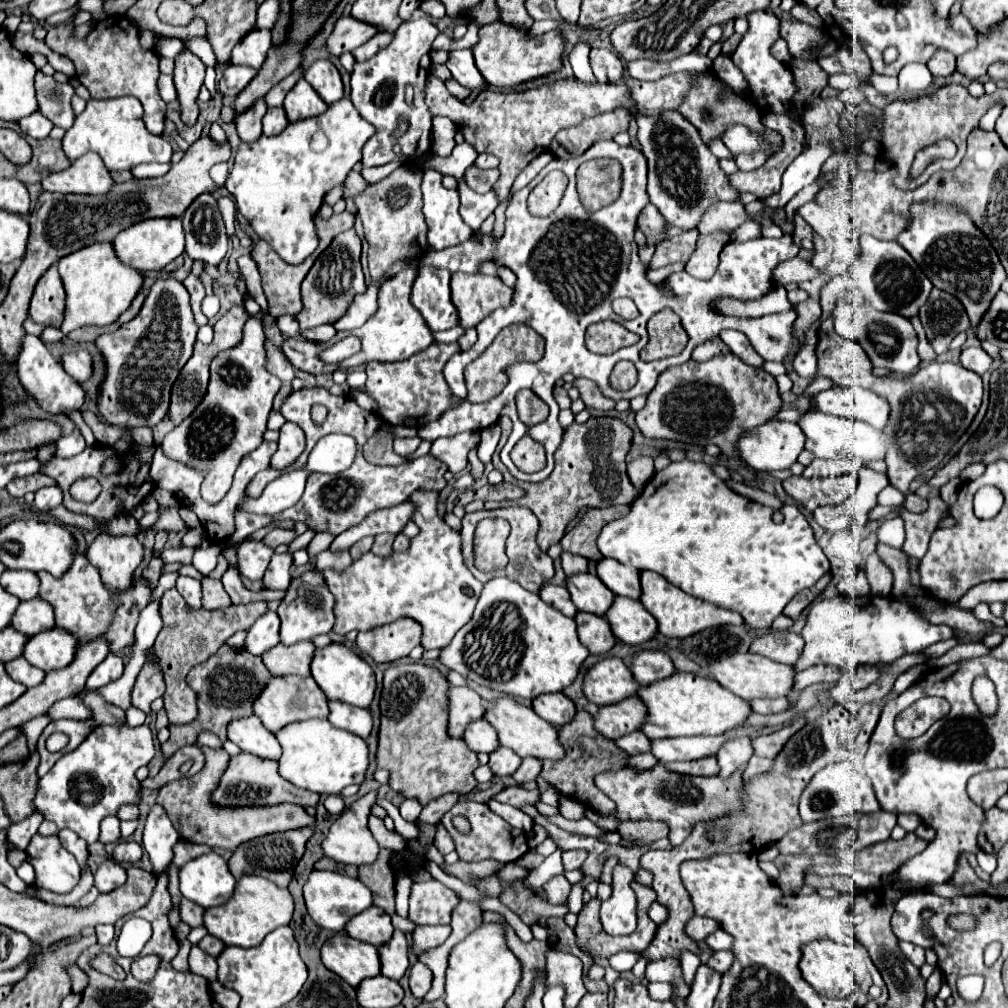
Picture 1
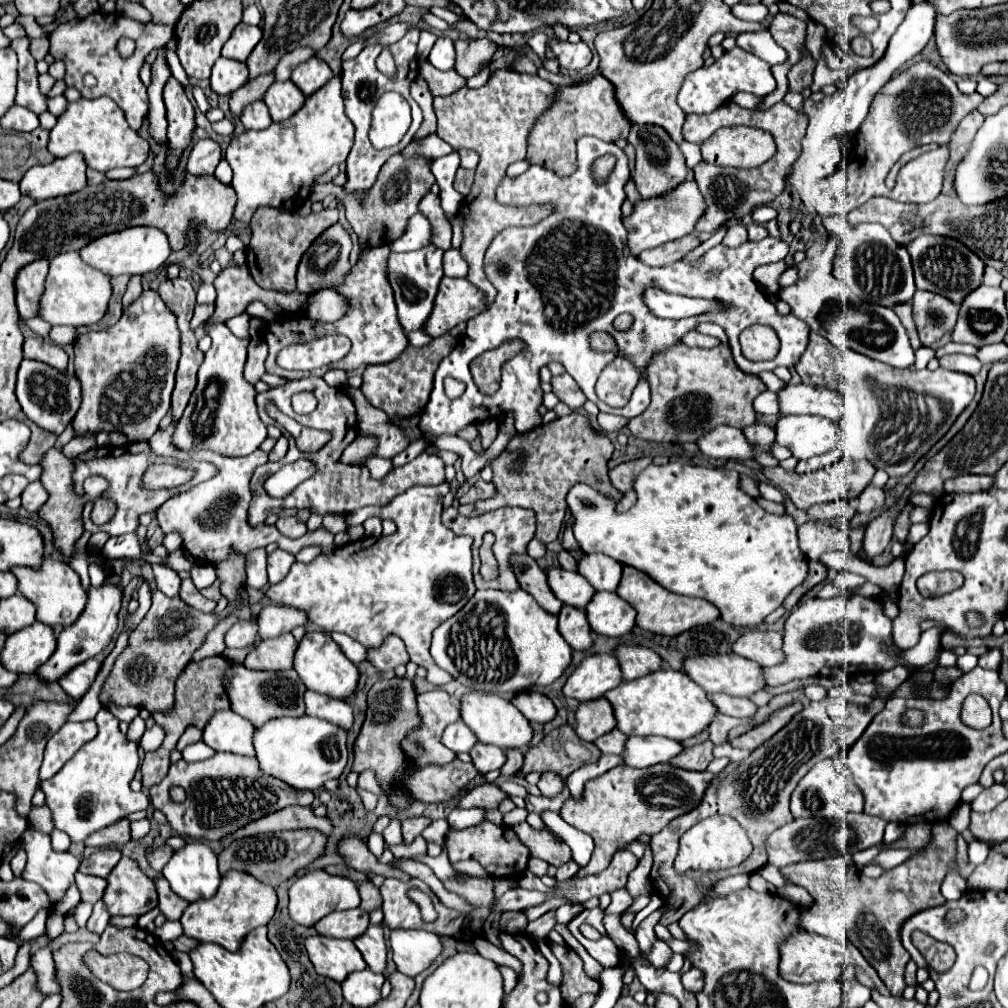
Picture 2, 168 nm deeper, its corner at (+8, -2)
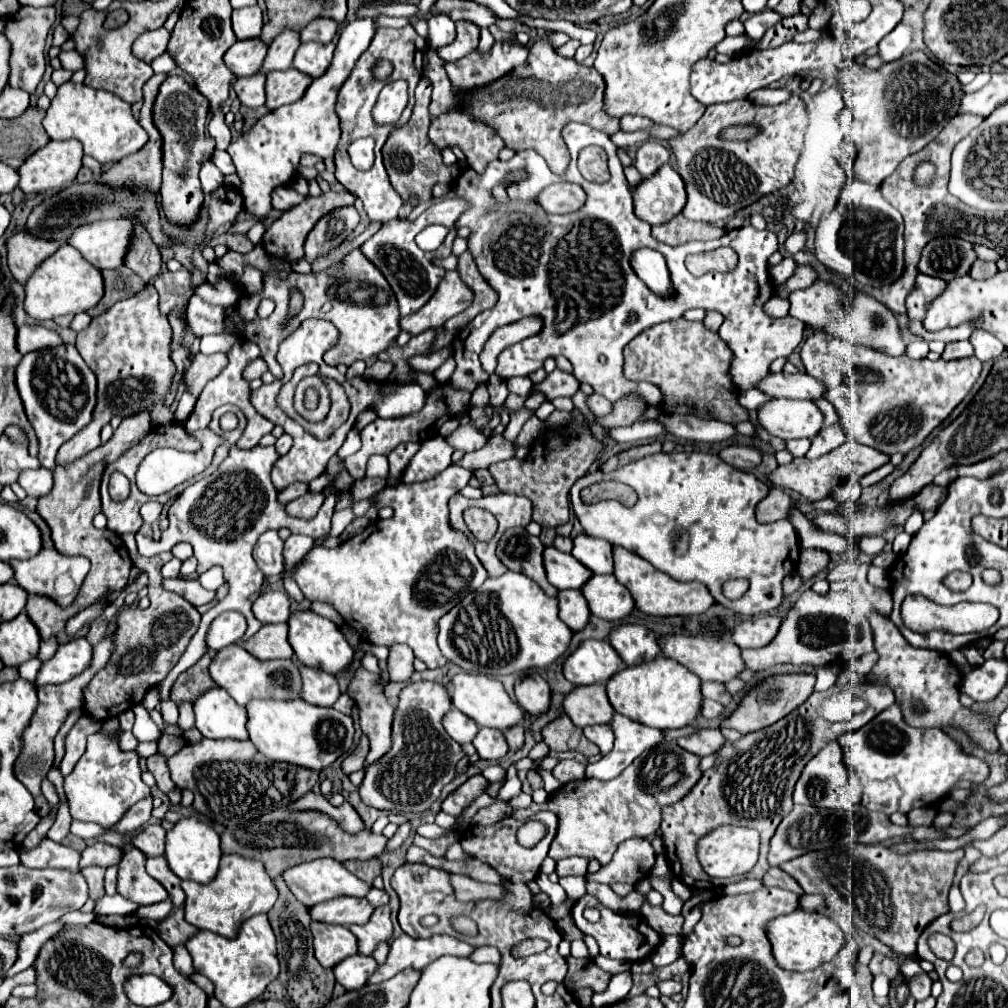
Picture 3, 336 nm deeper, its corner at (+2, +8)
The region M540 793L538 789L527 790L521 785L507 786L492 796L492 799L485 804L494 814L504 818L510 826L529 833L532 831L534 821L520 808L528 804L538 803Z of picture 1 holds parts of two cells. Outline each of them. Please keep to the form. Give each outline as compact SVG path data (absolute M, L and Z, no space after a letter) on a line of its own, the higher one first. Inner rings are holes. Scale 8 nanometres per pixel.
M513 785L503 788L500 792L492 796L492 799L496 799L497 802L503 804L511 804L515 808L520 809L522 806L538 803L540 793L538 789L527 790L521 785Z
M496 799L488 800L488 802L485 802L485 804L488 806L488 808L490 808L490 810L492 810L492 812L494 812L494 814L504 818L504 820L506 820L510 826L519 828L526 833L532 831L534 821L529 815L522 812L522 810L515 808L515 806L512 806L511 804L497 802Z

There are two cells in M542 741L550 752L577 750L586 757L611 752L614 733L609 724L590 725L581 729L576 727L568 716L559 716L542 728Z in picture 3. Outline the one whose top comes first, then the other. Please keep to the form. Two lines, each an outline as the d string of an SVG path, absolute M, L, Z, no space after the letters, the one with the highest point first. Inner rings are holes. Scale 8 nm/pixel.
M559 716L542 728L542 741L548 745L550 752L577 750L586 757L599 754L600 749L587 740L582 729L576 727L568 716Z
M609 724L590 725L582 729L587 740L598 746L602 755L611 752L614 744L614 733Z

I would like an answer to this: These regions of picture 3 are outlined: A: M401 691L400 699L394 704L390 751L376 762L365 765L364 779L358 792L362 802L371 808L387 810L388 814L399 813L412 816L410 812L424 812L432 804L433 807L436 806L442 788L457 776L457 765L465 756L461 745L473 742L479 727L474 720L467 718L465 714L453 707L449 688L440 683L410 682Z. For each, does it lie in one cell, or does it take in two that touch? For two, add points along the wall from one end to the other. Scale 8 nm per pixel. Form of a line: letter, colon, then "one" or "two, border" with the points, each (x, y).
A: two, border (453, 707), (441, 718), (441, 726), (453, 739), (461, 744)

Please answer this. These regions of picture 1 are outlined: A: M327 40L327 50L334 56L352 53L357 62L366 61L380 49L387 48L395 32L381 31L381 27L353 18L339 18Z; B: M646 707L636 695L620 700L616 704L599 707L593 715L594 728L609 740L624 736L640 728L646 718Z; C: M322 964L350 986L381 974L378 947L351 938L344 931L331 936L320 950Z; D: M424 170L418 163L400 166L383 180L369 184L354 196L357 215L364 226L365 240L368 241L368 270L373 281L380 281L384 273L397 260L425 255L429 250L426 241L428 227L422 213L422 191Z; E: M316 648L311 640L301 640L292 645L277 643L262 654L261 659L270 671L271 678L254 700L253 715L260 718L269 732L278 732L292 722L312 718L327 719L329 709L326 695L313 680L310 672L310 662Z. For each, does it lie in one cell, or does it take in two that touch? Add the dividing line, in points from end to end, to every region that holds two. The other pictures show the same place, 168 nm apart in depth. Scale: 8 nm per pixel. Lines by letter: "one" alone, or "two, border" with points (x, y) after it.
A: two, border (380, 31), (365, 41), (350, 52)
B: one
C: one
D: one
E: two, border (271, 675), (297, 674), (310, 677)

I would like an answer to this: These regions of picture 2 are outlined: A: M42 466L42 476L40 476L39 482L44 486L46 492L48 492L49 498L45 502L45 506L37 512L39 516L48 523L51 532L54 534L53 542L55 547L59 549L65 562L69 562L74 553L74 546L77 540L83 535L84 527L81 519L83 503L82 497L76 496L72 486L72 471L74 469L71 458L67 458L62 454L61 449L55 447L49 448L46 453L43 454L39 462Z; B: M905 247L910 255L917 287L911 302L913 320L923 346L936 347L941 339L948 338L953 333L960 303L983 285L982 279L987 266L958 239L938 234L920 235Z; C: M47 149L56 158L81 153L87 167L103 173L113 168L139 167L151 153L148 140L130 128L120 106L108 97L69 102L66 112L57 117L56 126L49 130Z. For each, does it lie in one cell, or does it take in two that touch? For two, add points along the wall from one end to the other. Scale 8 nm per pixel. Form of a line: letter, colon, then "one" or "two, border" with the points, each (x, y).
A: one
B: two, border (917, 289), (939, 293), (958, 305)
C: one

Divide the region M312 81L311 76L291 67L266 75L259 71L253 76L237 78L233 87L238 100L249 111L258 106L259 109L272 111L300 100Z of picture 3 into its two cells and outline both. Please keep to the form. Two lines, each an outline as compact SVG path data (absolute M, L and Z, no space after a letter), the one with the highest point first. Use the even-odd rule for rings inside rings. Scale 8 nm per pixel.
M293 67L288 70L268 72L265 75L264 110L276 110L300 100L312 81L311 76L307 76Z
M259 71L253 76L237 78L233 85L238 100L249 111L253 111L252 108L258 108L258 106L259 109L264 109L266 100L264 73Z

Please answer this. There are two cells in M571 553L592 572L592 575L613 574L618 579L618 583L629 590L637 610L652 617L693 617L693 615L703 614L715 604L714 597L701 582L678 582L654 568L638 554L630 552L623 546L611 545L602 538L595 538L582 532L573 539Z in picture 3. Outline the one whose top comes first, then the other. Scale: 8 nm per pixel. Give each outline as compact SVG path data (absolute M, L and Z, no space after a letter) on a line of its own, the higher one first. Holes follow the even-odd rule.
M582 532L573 539L571 553L592 575L604 575L612 574L614 570L612 548L606 540Z
M613 545L612 555L613 576L618 579L619 584L629 590L631 600L634 600L637 610L647 615L652 615L652 617L693 617L693 615L703 614L715 604L714 597L701 582L678 582L623 546Z

